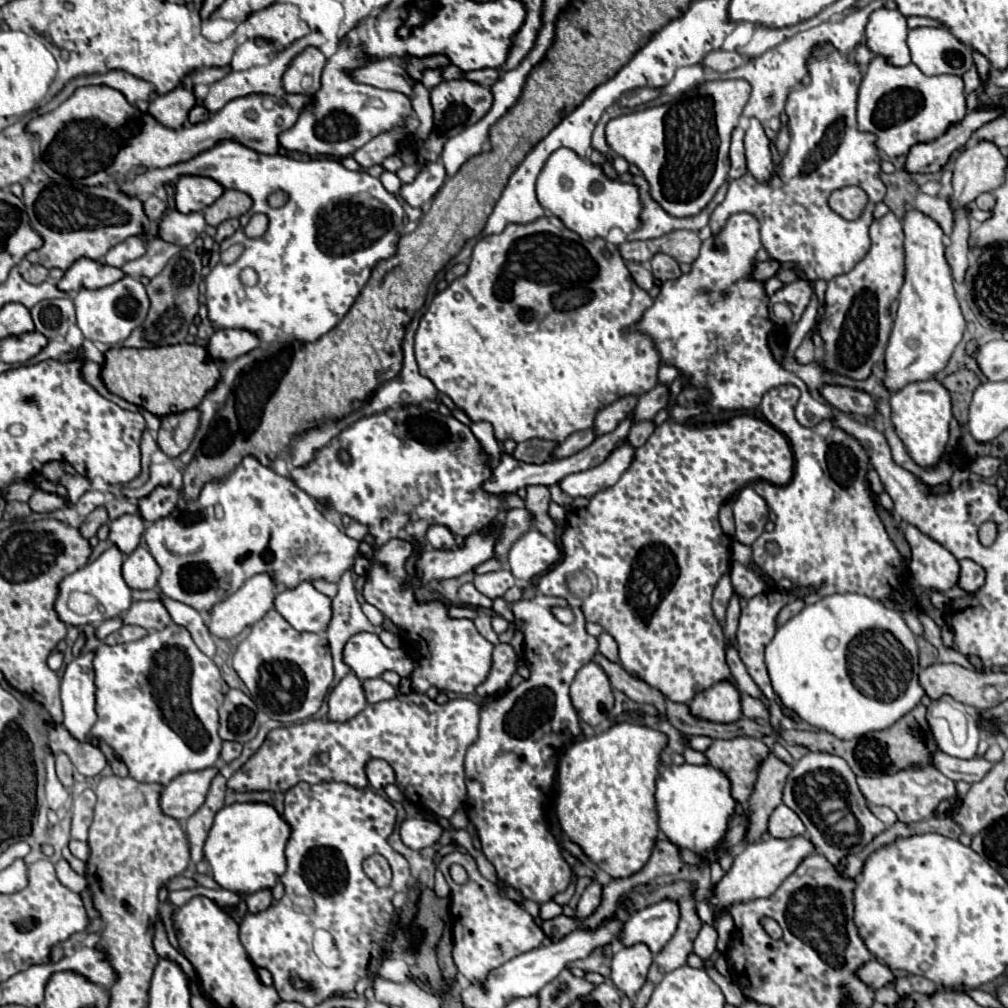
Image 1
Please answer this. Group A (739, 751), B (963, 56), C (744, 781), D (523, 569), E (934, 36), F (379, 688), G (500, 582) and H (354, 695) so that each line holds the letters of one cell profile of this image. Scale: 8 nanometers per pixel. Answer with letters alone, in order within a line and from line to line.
A C
B E
D
F
G
H

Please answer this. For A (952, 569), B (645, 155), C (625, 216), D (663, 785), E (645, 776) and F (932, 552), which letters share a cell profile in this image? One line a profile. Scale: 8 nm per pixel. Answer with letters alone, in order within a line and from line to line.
A F
B
C
D
E

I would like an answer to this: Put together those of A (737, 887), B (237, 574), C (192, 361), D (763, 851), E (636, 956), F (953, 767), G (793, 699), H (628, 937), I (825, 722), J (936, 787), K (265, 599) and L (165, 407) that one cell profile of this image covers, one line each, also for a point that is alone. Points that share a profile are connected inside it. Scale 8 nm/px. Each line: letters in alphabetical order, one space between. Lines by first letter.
A D
B
C L
E
F
G I
H
J
K

